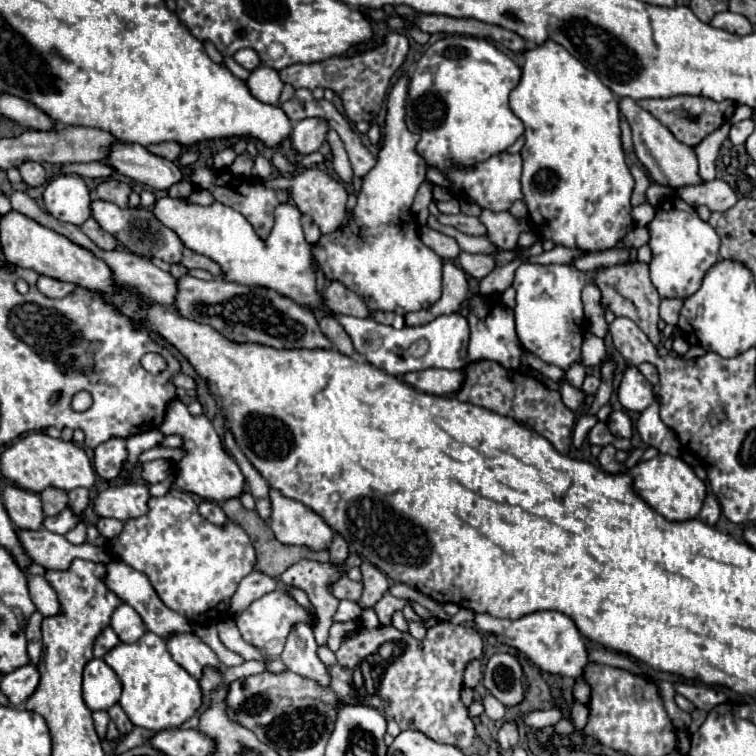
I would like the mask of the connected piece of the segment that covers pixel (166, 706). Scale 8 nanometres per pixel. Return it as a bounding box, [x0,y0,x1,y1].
[104,632,202,730]

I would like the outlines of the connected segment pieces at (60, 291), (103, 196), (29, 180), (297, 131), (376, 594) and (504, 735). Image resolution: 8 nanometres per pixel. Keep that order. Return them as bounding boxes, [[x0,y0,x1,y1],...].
[[38,276,76,298],[96,180,130,208],[20,162,48,186],[292,118,328,156],[358,562,388,608],[498,722,518,750]]

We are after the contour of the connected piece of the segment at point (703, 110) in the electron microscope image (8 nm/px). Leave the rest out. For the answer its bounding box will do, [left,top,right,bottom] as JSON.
[636,96,736,146]

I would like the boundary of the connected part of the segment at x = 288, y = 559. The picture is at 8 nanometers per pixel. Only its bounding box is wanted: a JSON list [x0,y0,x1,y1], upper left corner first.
[222,498,328,578]

